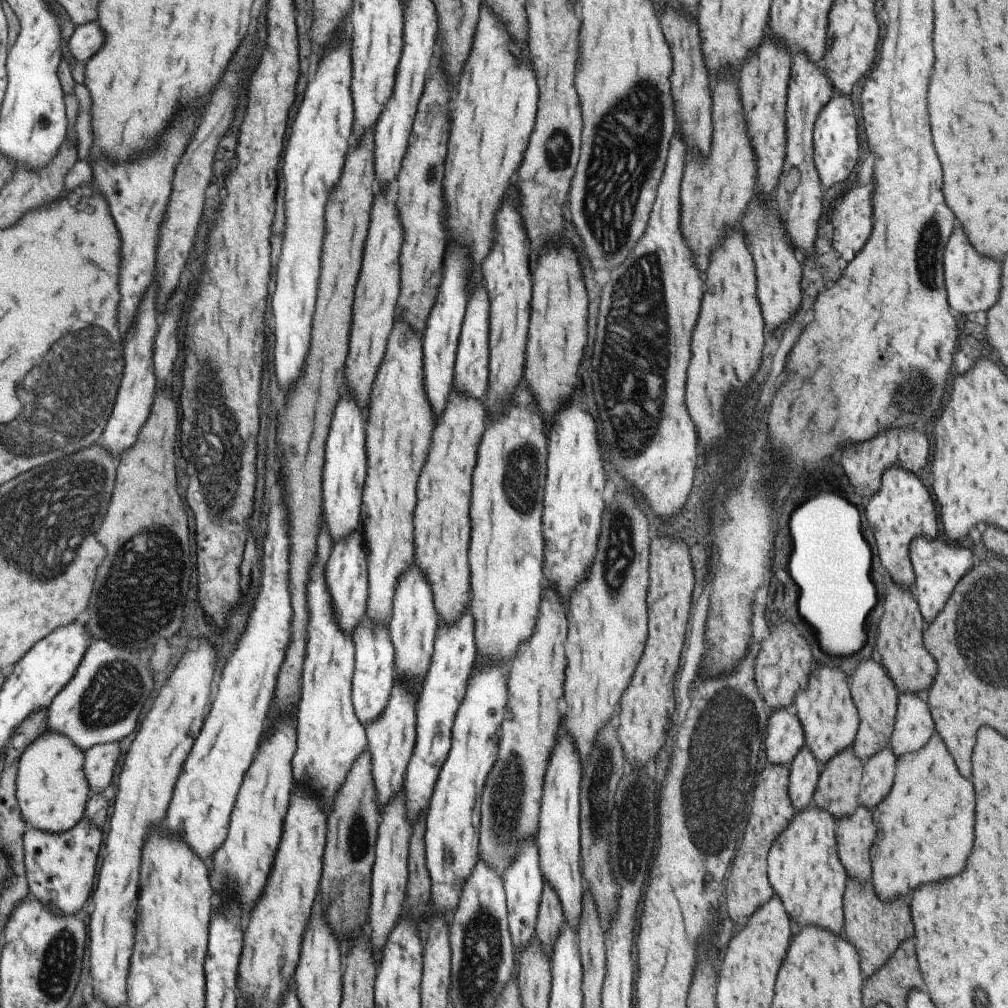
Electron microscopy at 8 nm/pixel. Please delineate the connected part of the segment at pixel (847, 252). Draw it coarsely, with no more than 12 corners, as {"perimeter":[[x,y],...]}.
{"perimeter":[[871,184],[835,204],[833,250],[849,262],[871,232]]}

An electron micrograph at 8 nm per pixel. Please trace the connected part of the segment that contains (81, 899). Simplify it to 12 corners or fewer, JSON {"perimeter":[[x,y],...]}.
{"perimeter":[[26,826],[29,898],[74,916],[92,894],[101,828]]}

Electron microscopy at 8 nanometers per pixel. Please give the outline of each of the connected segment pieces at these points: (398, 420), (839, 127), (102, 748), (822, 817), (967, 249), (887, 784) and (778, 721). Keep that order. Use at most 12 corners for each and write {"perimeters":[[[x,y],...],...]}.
{"perimeters":[[[403,318],[371,384],[360,503],[367,620],[414,560],[433,412]],[[832,91],[813,122],[813,160],[823,189],[857,162],[857,122]],[[118,742],[83,752],[89,793],[102,792],[113,778]],[[794,812],[767,880],[791,922],[839,936],[836,821]],[[961,232],[943,252],[947,304],[985,312],[999,298],[999,264]],[[877,750],[862,766],[858,805],[871,810],[889,794],[894,755]],[[792,708],[771,710],[766,762],[789,767],[804,746]]]}

